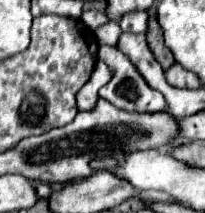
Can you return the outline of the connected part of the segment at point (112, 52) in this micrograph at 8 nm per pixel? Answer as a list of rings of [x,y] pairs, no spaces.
[[[102,44],[98,48],[98,60],[104,60],[112,70],[112,80],[100,90],[100,96],[106,98],[120,110],[126,112],[166,112],[166,100],[160,92],[152,90],[138,74],[138,70],[116,50],[114,46]]]

